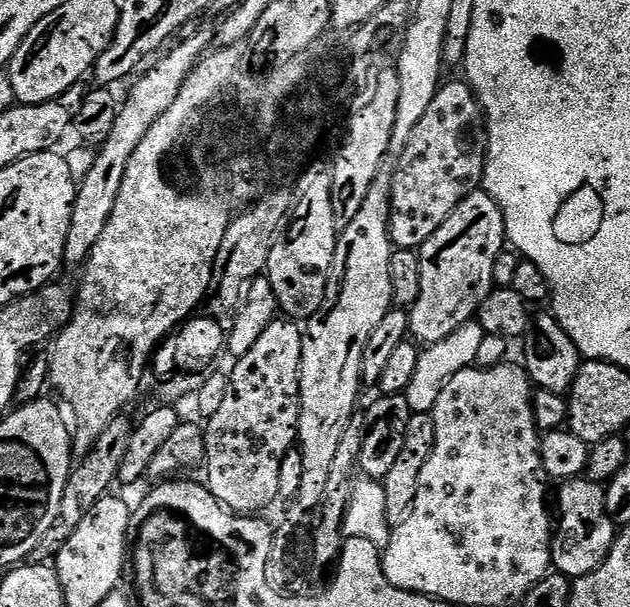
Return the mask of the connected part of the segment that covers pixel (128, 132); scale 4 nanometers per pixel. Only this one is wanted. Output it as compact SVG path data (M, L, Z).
M197 33L194 37L189 37L186 41L176 45L174 44L168 52L161 55L166 55L166 57L158 56L156 58L158 61L154 69L146 68L132 82L132 84L134 83L133 90L130 91L126 101L124 98L117 114L115 127L109 132L107 140L102 144L106 145L102 149L100 147L96 154L97 157L90 174L79 183L71 217L71 231L67 237L67 247L65 248L66 266L77 265L77 267L81 267L88 261L89 252L93 250L95 243L99 243L99 235L103 235L103 229L107 227L107 221L111 219L111 213L125 178L129 160L137 152L138 143L149 132L153 124L160 119L162 113L166 113L173 106L179 91L185 85L185 81L193 74L193 69L200 64L201 58L210 52L211 37L210 34L208 37L205 33Z

